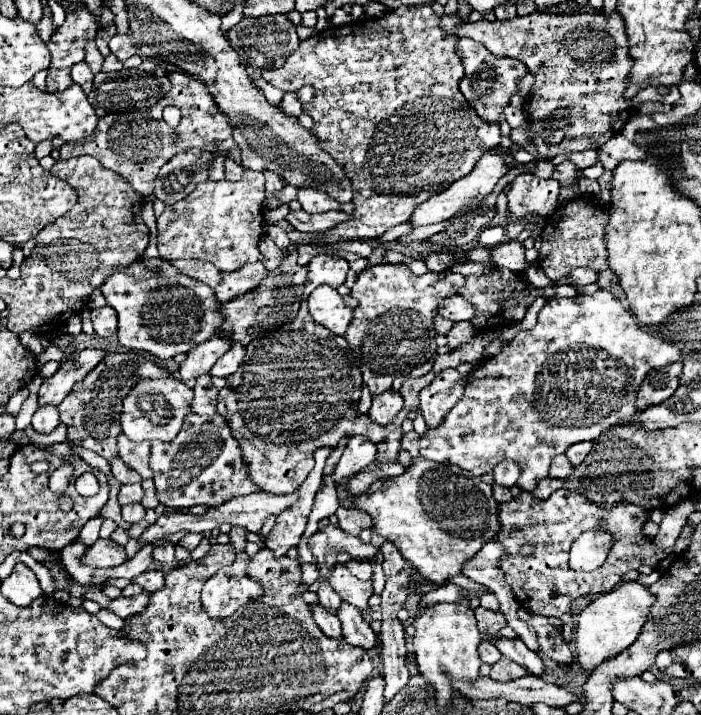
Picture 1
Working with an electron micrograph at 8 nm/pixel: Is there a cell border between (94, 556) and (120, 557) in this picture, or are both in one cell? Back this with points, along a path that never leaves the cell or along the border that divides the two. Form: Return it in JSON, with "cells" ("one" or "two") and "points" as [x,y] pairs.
{"cells":"one","points":[[114,553]]}

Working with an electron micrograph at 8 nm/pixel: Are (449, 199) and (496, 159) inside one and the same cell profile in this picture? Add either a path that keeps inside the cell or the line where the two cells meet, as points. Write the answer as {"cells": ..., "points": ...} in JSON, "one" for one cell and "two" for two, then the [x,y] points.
{"cells":"one","points":[[474,184]]}

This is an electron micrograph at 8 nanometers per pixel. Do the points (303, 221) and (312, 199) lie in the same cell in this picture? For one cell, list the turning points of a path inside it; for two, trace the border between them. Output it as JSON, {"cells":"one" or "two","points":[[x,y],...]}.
{"cells":"two","points":[[302,210],[305,210],[310,214],[323,214],[324,212],[330,212],[330,210],[340,209]]}

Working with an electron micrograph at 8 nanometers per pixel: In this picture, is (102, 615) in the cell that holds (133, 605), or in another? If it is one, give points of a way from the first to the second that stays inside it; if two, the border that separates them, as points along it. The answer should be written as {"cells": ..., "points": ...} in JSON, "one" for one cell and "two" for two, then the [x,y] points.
{"cells":"two","points":[[107,608],[114,614],[120,616],[120,618],[126,620]]}

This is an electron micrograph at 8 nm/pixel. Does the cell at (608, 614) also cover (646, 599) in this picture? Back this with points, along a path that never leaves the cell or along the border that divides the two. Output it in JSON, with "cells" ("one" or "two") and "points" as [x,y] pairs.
{"cells":"one","points":[[627,602]]}

